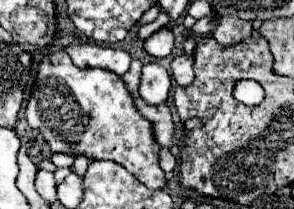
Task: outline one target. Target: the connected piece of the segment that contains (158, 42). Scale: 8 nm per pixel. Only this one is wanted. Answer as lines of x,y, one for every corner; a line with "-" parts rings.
163,27
156,31
154,35
150,35
144,43
144,49
154,55
154,57
166,57
171,54
174,49
174,35
172,29
169,27

